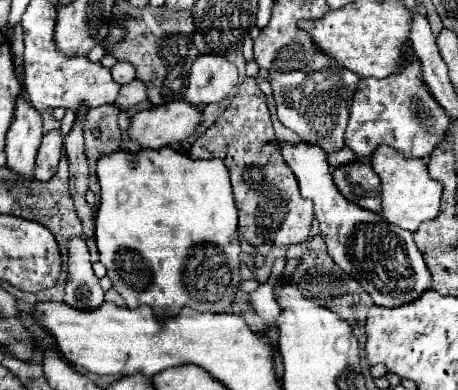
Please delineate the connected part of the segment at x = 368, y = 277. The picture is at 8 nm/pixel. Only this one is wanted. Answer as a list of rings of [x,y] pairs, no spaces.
[[[277,139],[277,145],[299,181],[301,195],[311,199],[315,205],[315,219],[319,221],[321,235],[333,261],[363,285],[375,305],[407,305],[409,301],[415,301],[415,297],[419,297],[423,291],[431,289],[431,273],[423,261],[423,255],[415,247],[413,235],[397,225],[391,225],[381,215],[347,201],[339,189],[335,189],[327,153],[323,153],[323,149],[307,141],[287,143]]]

